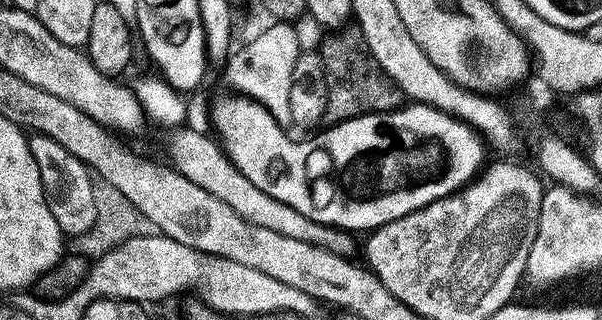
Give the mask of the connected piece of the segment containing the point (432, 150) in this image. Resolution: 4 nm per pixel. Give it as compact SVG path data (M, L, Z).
M247 95L236 96L240 97L220 97L212 105L215 136L228 158L258 191L266 191L270 199L294 207L298 215L306 215L306 219L325 227L353 235L378 230L454 196L481 176L485 168L484 137L466 122L434 106L408 103L393 113L366 114L317 132L312 145L299 145L284 134L285 126L279 125L266 107Z

